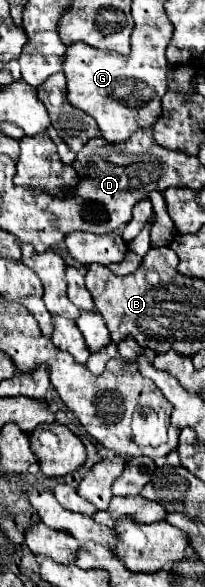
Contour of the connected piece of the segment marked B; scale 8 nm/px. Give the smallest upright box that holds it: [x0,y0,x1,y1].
[85,246,181,350]

